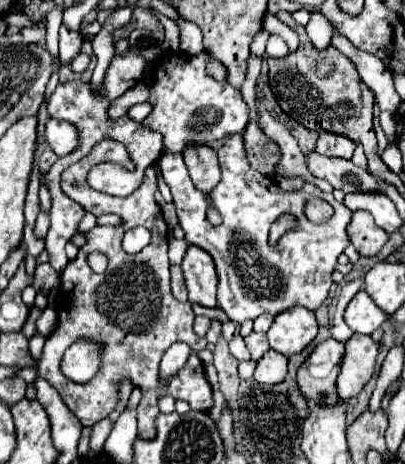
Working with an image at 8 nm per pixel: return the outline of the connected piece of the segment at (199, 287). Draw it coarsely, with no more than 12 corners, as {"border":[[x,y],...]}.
{"border":[[190,245],[182,261],[188,301],[216,307],[212,257]]}

